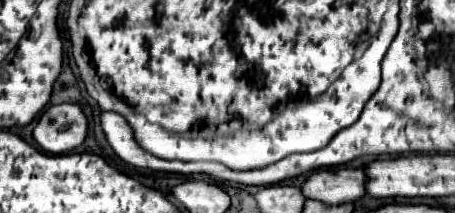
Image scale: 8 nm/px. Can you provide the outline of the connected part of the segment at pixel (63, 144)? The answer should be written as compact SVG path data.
M76 104L48 106L32 130L36 144L48 154L66 154L86 138L88 122Z

